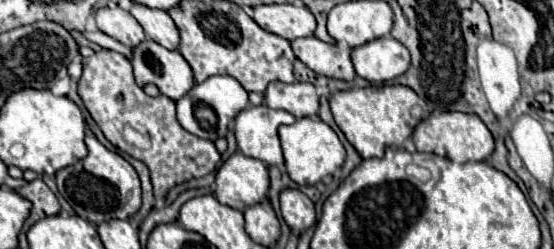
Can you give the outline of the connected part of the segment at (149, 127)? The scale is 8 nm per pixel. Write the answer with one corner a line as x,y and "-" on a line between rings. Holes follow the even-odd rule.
100,50
90,58
84,58
84,72
82,78
78,80
78,94
84,100
94,122
104,132
104,136
118,150
130,154
132,158
148,166
156,200
164,202
174,186
184,184
190,178
202,178
218,168
220,152
216,150
216,146
180,128
176,120
176,104
172,100
168,100
166,96
158,96
158,98
146,96
144,90
136,84
132,64
126,56
112,50
-
124,126
130,126
140,134
148,134
152,142
150,148
142,150
128,144
122,138

